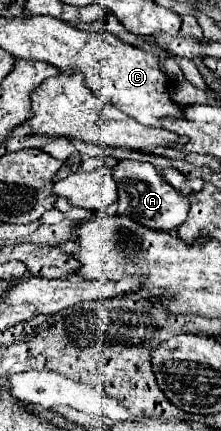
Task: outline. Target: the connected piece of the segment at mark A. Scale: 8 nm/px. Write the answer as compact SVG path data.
M120 162L114 168L114 180L118 182L118 216L128 216L134 222L148 226L152 230L174 232L188 216L190 202L188 198L174 190L162 174L148 162Z

